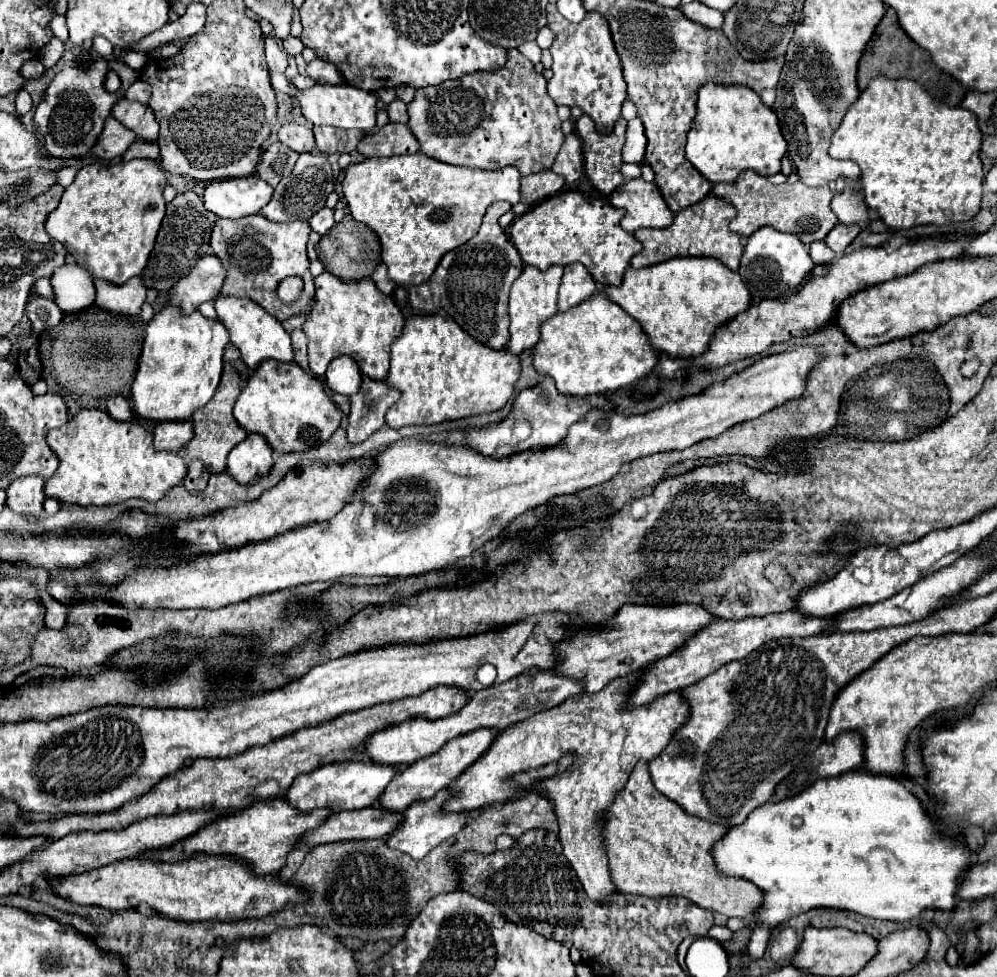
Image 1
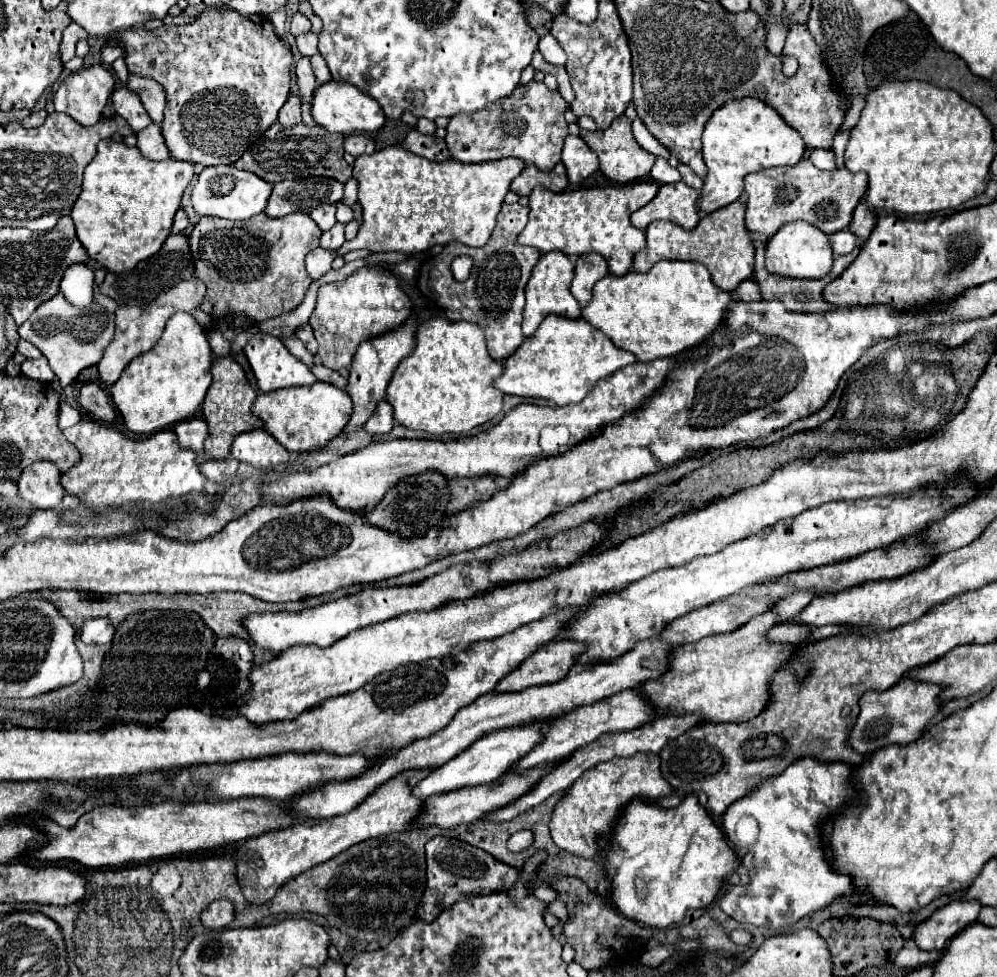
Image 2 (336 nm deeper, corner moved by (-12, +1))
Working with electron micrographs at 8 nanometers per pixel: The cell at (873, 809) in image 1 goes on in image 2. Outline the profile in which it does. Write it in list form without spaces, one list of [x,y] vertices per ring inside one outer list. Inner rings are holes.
[[[799,758],[799,762],[789,764],[781,774],[767,778],[757,784],[745,798],[733,802],[723,814],[723,828],[735,846],[749,846],[749,854],[741,858],[741,864],[749,870],[749,886],[727,886],[725,894],[719,898],[719,908],[741,924],[767,926],[773,930],[787,930],[797,924],[805,914],[827,908],[833,900],[853,894],[853,884],[849,876],[831,870],[821,848],[819,828],[823,820],[835,810],[843,808],[853,796],[851,786],[851,766],[845,762],[813,762],[813,758]]]

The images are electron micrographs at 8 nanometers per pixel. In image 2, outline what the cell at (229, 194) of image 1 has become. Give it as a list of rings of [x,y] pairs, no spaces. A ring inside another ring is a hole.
[[[209,166],[203,168],[193,190],[191,204],[199,216],[217,216],[231,220],[249,220],[255,214],[261,214],[271,196],[271,184],[261,180],[251,172],[237,170],[233,166]]]

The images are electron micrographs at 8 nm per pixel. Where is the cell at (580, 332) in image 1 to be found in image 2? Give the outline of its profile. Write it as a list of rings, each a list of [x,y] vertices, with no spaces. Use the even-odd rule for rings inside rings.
[[[549,314],[537,332],[525,338],[525,342],[505,358],[503,374],[493,384],[503,394],[545,398],[555,406],[567,406],[581,402],[601,378],[611,376],[635,360],[633,354],[619,350],[601,330],[595,330],[583,318],[569,320]]]

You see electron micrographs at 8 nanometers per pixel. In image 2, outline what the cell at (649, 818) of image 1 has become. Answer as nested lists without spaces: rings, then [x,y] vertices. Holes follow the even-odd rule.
[[[635,754],[631,758],[613,758],[609,762],[601,762],[573,782],[567,794],[557,802],[549,822],[551,838],[559,848],[575,856],[595,860],[603,854],[601,846],[597,844],[599,838],[609,834],[609,828],[625,804],[631,800],[657,800],[671,792],[671,786],[661,776],[657,754]]]

